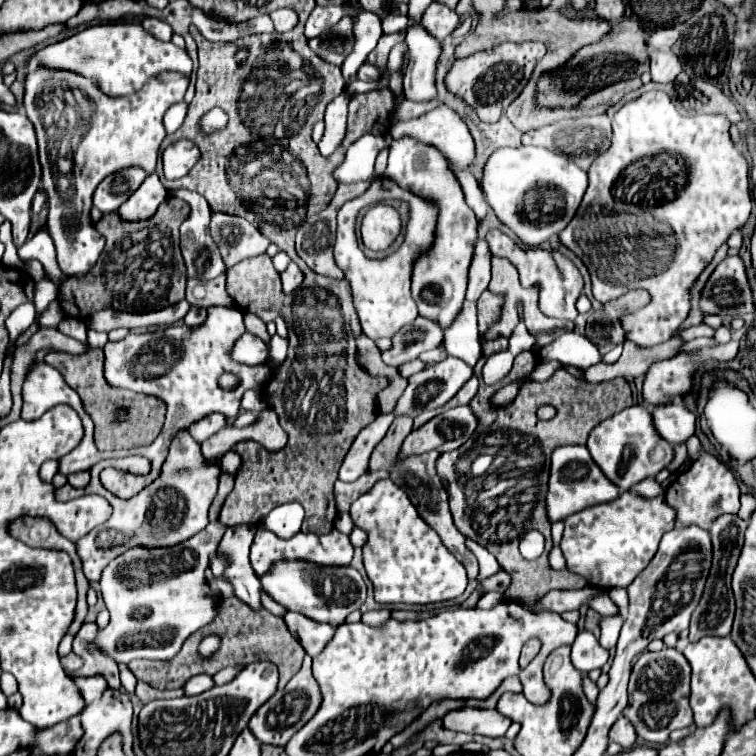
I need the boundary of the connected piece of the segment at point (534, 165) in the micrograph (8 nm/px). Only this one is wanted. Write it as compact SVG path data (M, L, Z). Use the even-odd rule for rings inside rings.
M502 147L496 149L482 171L480 179L480 189L496 213L496 217L514 231L514 235L520 239L524 247L538 247L540 243L548 241L552 235L558 235L568 221L574 217L582 195L588 187L588 177L586 171L582 171L578 165L574 165L566 155L554 153L542 147ZM542 185L552 185L564 199L564 203L552 203L552 219L530 219L524 215L526 209L526 193L532 191L534 187Z

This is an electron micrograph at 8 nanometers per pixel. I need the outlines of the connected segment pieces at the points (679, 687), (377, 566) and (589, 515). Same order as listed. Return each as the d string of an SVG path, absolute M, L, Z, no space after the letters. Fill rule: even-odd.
M662 649L658 653L644 651L632 667L628 683L628 707L624 715L636 727L640 739L648 743L666 743L668 735L676 729L692 725L692 709L688 705L690 697L690 665L678 649ZM636 683L638 683L638 705L636 705Z
M380 471L382 481L376 481L370 491L360 495L352 507L350 507L350 517L354 525L364 529L368 533L368 543L364 545L364 567L368 573L368 579L374 585L374 599L380 605L392 605L392 603L406 603L406 605L426 605L426 603L436 603L436 601L446 601L460 597L468 585L466 569L464 565L442 545L438 533L418 517L418 511L414 509L412 501L408 495L388 477L386 471Z
M624 491L614 501L582 509L564 521L560 547L566 569L586 577L588 585L598 589L628 587L652 561L662 535L674 527L674 521L676 513L666 505L664 495L646 499L634 491Z

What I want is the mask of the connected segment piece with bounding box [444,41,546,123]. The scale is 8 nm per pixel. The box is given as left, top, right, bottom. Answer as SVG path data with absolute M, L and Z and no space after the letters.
M526 41L526 43L502 43L488 51L478 51L466 59L456 59L446 75L446 89L474 107L478 117L486 123L494 123L500 119L504 109L520 95L524 89L524 79L532 75L532 69L538 59L546 53L542 43Z

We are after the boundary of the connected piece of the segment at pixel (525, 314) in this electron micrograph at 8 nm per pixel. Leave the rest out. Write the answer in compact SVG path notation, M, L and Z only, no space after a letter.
M492 257L492 279L490 279L488 289L490 289L492 293L498 293L498 295L504 297L504 305L502 305L504 315L498 319L498 323L494 323L494 327L492 327L490 333L488 333L488 339L494 339L496 335L510 337L512 331L514 331L514 327L518 325L518 321L520 321L520 317L522 317L524 323L526 323L526 327L528 327L528 333L536 339L536 343L538 343L538 337L544 337L542 341L552 343L552 339L554 339L554 329L552 329L552 325L550 325L552 319L546 317L544 313L540 313L538 307L538 286L535 285L530 288L522 287L520 281L518 281L518 271L514 269L514 265L510 265L510 261L500 259L500 257Z

